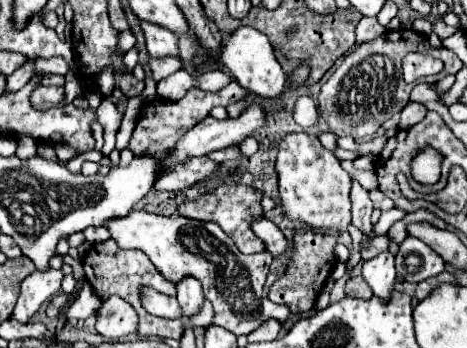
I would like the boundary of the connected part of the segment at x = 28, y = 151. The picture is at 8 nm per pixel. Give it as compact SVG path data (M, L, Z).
M24 135L22 139L18 139L18 148L16 154L21 159L27 159L37 154L38 143L34 143L34 139L30 139L30 135Z

